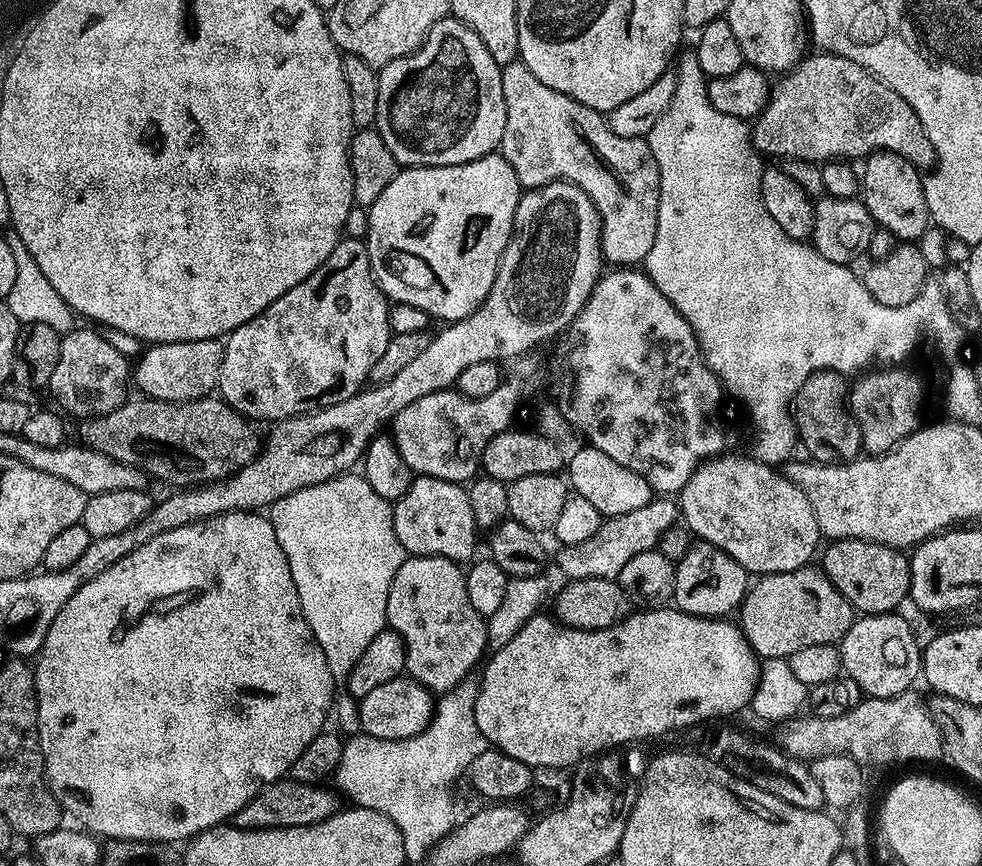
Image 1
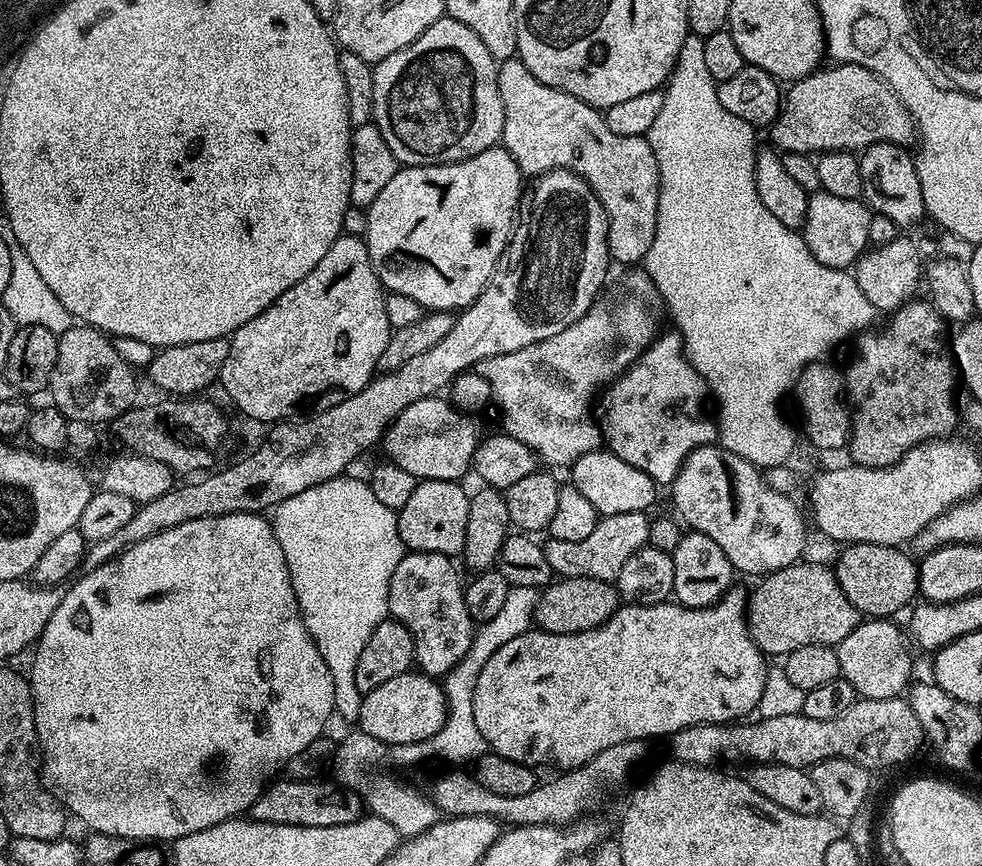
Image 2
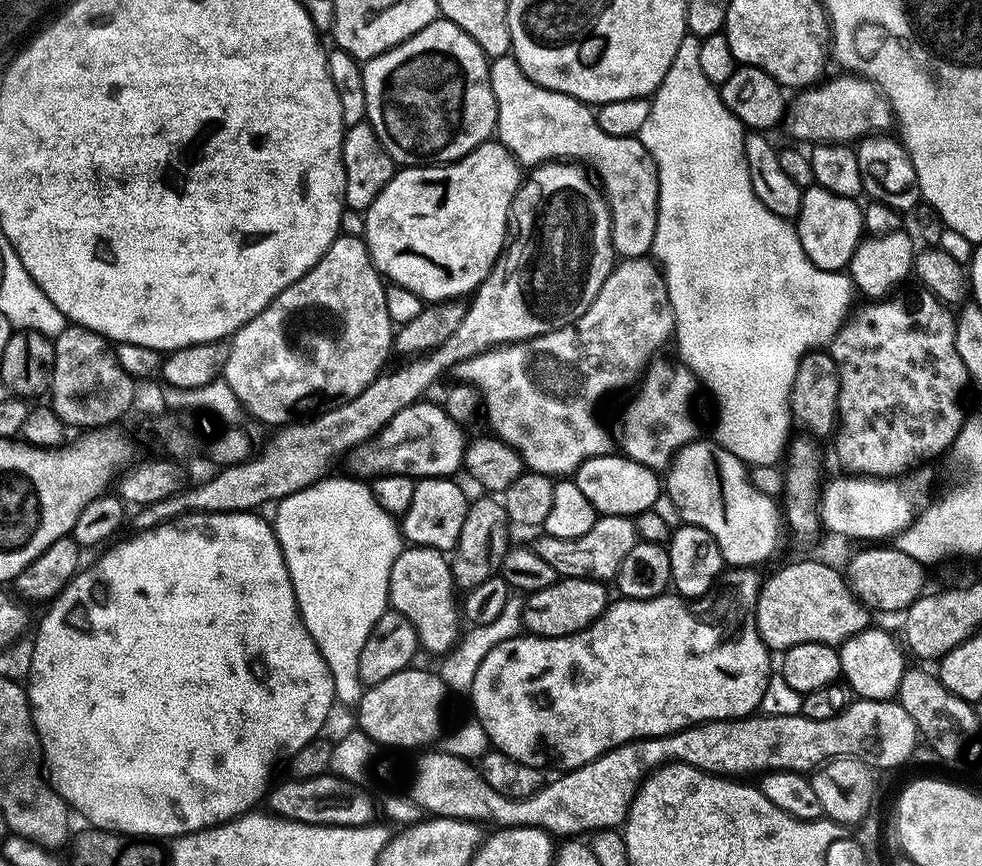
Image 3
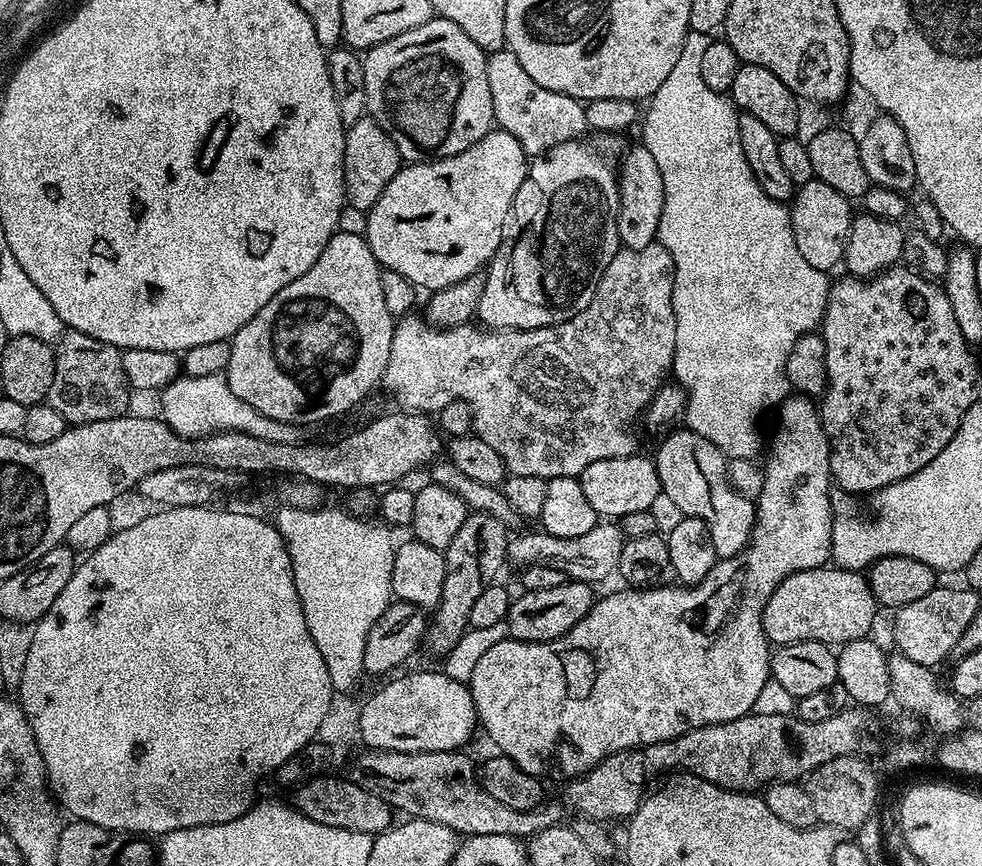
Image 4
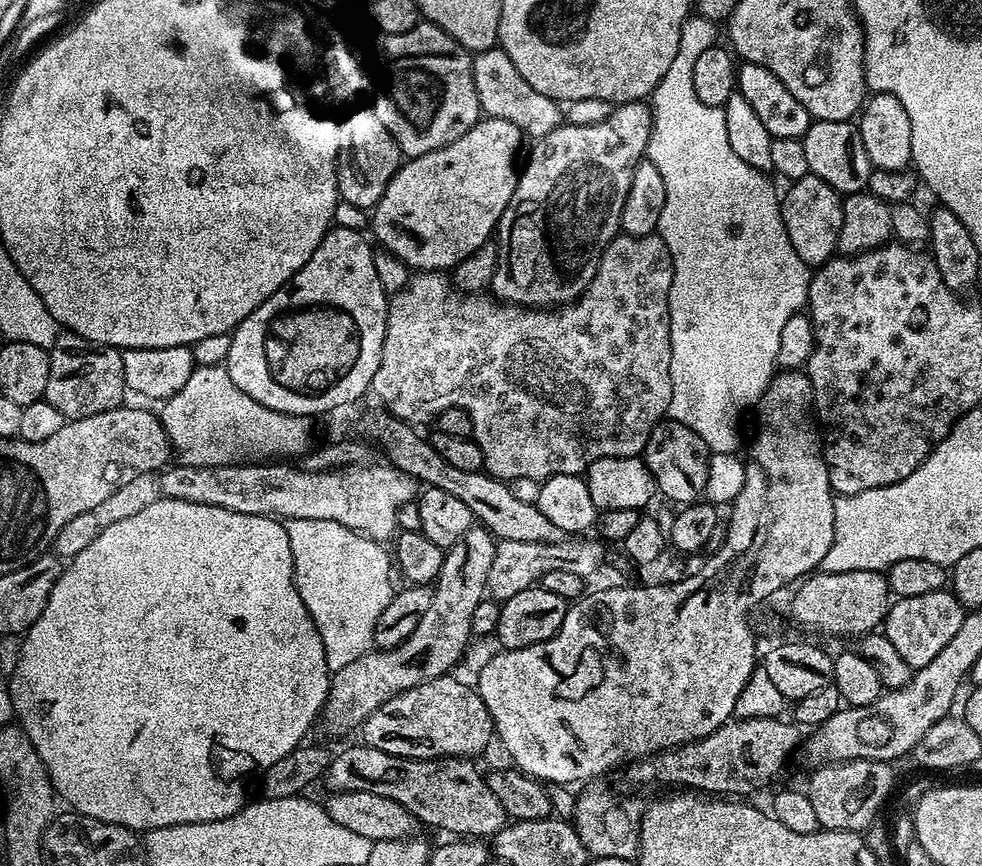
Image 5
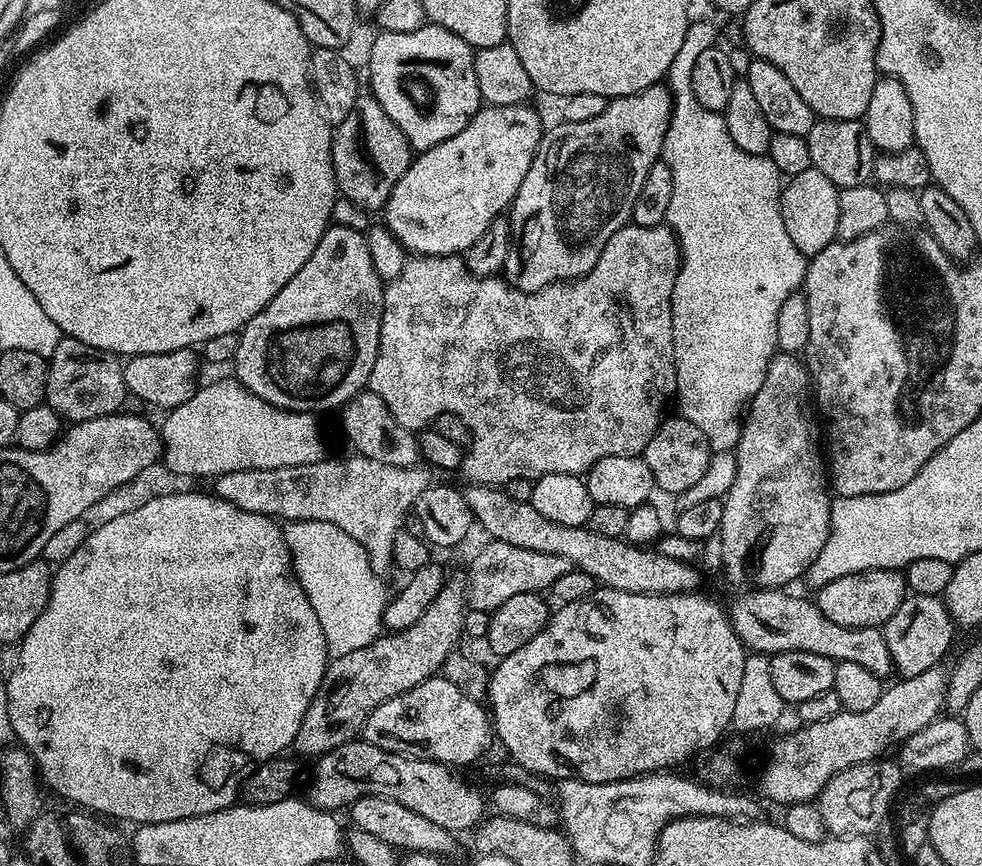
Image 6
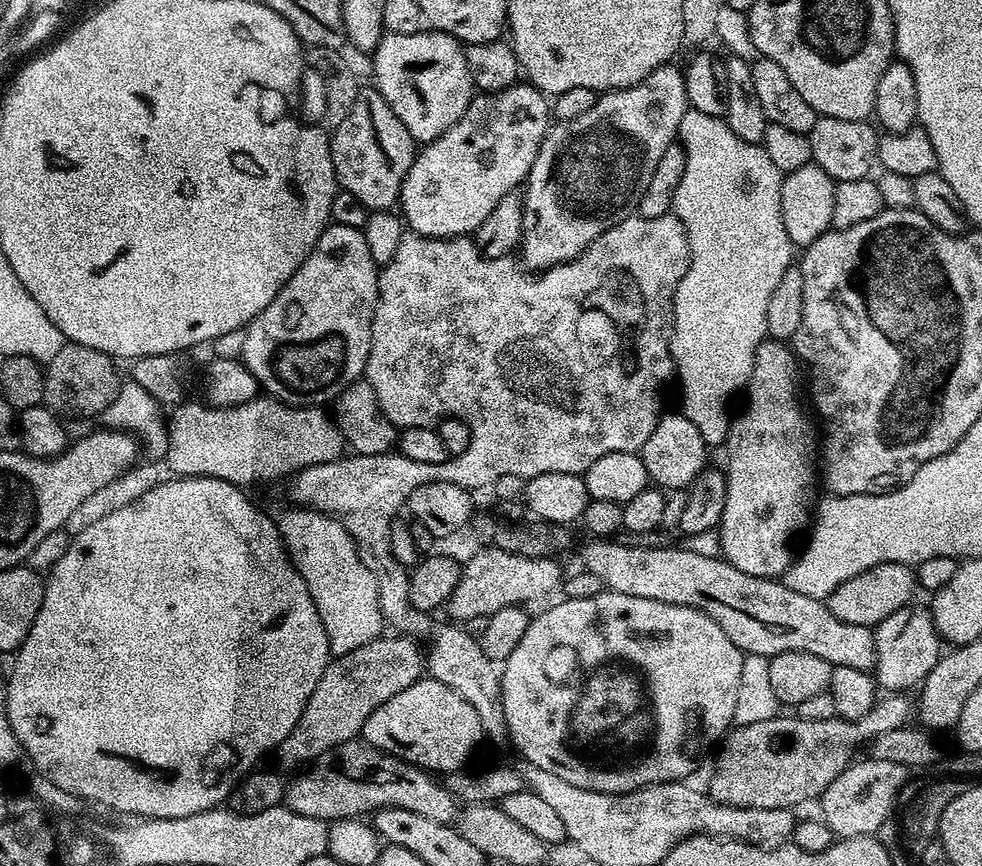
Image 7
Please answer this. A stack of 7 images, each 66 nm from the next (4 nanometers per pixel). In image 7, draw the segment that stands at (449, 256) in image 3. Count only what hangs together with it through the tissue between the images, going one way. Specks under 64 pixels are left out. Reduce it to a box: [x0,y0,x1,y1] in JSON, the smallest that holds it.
[398,82,549,240]

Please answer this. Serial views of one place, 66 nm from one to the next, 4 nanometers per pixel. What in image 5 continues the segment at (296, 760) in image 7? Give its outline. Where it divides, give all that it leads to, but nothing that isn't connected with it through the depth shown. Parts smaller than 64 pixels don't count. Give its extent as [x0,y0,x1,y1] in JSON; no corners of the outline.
[322,525,496,736]

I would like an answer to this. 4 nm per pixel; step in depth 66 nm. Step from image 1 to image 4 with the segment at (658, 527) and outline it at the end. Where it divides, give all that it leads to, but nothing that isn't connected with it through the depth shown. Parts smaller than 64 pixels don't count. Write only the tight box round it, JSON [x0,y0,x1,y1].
[507,522,625,582]

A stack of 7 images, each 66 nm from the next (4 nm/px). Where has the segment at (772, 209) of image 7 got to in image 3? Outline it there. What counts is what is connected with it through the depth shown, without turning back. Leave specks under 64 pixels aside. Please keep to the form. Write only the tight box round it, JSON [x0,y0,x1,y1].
[638,35,854,466]

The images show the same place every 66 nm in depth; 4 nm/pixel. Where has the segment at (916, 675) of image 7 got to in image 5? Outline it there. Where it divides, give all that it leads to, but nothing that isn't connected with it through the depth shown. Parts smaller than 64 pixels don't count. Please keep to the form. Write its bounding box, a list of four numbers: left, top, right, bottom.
[882,591,965,670]

